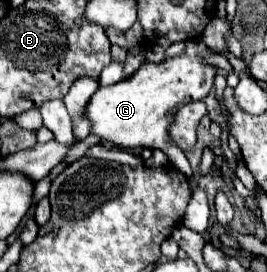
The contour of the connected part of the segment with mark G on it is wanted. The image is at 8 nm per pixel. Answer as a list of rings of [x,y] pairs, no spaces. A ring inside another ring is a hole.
[[[187,40],[185,46],[187,48],[181,56],[167,58],[161,64],[145,62],[145,64],[139,66],[139,70],[133,76],[125,78],[123,82],[113,84],[113,86],[105,86],[105,88],[101,86],[93,94],[93,98],[89,100],[89,104],[85,108],[85,118],[91,122],[91,134],[99,136],[101,142],[111,142],[113,146],[117,146],[121,150],[131,150],[131,148],[151,148],[153,150],[153,148],[159,148],[169,156],[169,164],[173,168],[177,168],[181,174],[191,178],[193,172],[191,172],[189,160],[185,158],[185,154],[181,150],[175,150],[175,146],[171,146],[167,128],[169,128],[169,122],[171,122],[171,114],[175,114],[179,104],[183,106],[189,100],[203,100],[209,94],[209,90],[213,86],[213,78],[215,78],[215,68],[209,66],[207,62],[203,62],[203,58],[201,58],[201,54],[205,50],[209,50],[203,40]]]

